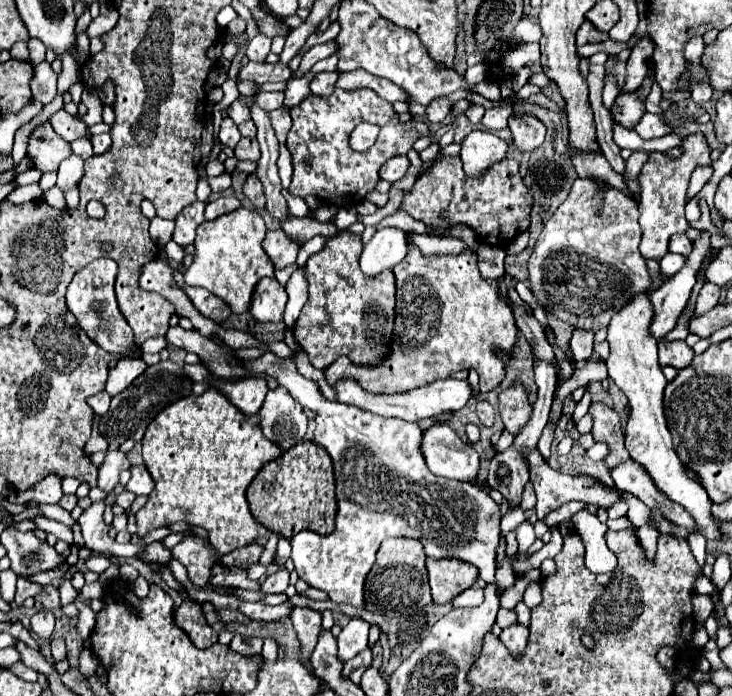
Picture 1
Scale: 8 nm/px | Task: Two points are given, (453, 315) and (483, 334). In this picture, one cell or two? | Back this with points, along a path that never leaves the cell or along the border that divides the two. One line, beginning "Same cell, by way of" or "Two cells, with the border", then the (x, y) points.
Same cell, by way of (465, 327)

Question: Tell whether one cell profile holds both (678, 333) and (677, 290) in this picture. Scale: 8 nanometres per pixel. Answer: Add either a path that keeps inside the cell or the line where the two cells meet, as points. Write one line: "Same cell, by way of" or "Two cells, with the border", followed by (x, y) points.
Two cells, with the border (663, 339), (675, 328), (688, 304), (697, 278)

